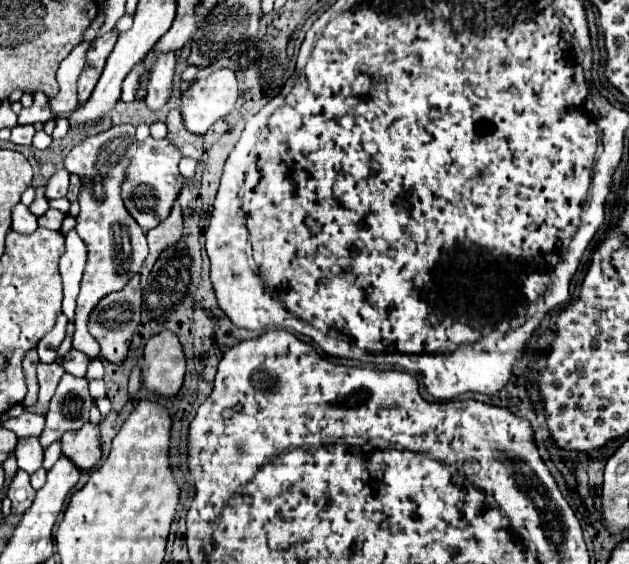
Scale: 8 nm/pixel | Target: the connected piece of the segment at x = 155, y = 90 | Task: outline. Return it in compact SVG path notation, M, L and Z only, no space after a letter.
M163 53L163 57L159 57L159 61L155 61L155 65L151 67L151 77L147 81L145 103L151 111L161 111L161 107L167 103L173 73L175 73L175 53Z

